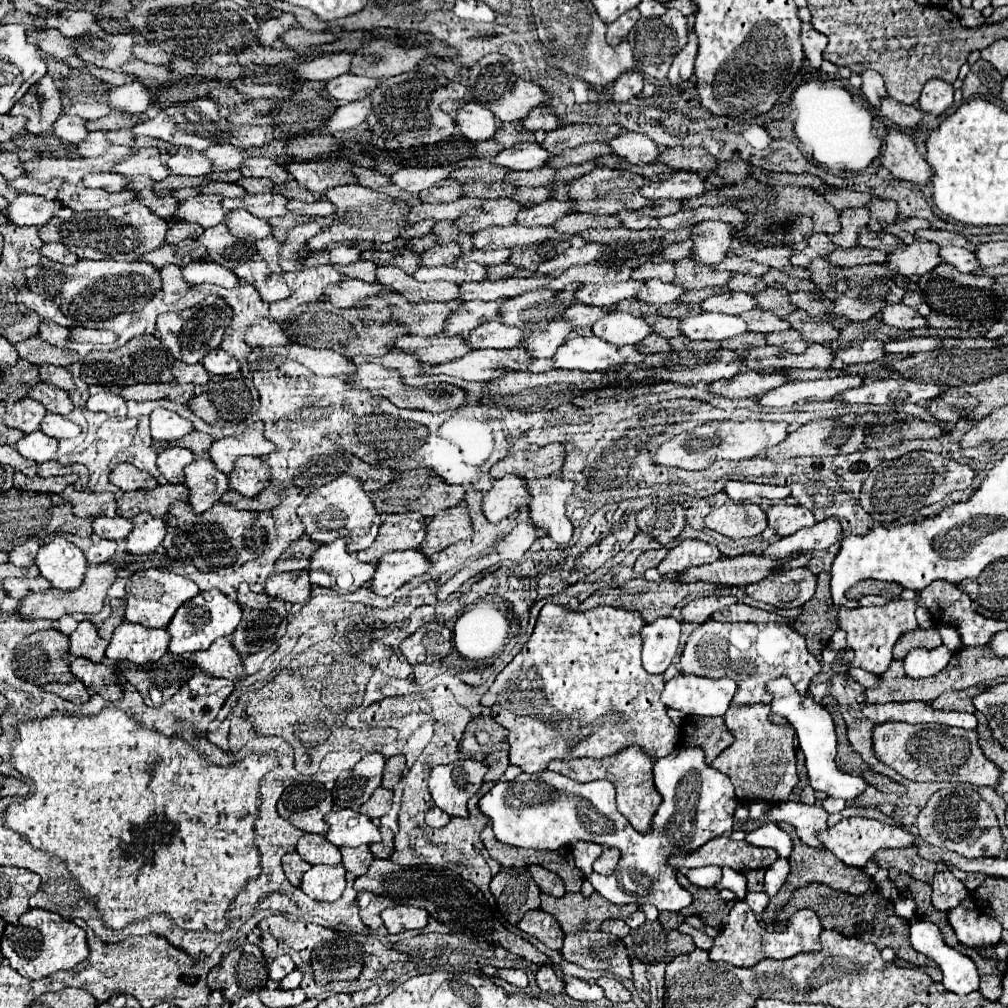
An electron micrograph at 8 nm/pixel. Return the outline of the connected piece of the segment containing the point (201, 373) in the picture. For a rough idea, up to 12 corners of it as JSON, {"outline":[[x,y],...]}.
{"outline":[[172,363],[176,383],[206,385],[208,371],[196,363]]}

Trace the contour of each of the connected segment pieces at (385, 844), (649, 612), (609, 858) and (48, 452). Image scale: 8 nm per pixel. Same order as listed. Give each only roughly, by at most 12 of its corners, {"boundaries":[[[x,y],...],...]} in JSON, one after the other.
{"boundaries":[[[382,831],[384,841],[370,847],[374,857],[390,857],[390,835]],[[632,579],[580,603],[638,611],[646,623],[668,617],[690,593],[726,585]],[[604,849],[594,871],[610,875],[620,861],[618,849]],[[42,431],[24,435],[16,451],[36,463],[56,457],[58,441]]]}

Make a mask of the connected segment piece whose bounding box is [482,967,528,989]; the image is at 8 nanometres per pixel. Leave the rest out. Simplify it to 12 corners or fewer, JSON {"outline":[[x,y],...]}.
{"outline":[[484,967],[488,977],[500,977],[510,985],[528,987],[528,977],[522,969]]}

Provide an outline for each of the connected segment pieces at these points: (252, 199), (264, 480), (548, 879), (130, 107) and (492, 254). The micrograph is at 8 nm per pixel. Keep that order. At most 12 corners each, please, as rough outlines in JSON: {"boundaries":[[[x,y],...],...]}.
{"boundaries":[[[258,193],[222,199],[224,209],[248,209],[254,217],[286,215],[286,197]],[[240,457],[228,473],[230,491],[258,495],[270,483],[260,457]],[[530,867],[536,885],[544,893],[564,897],[564,881],[556,873]],[[138,81],[112,87],[108,105],[126,113],[144,113],[152,95]],[[480,249],[460,257],[456,267],[466,261],[498,265],[508,261],[510,249]]]}

